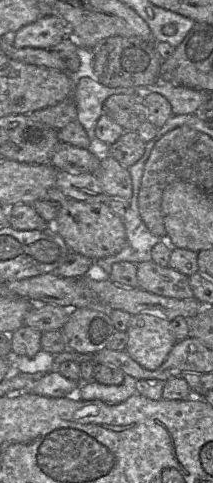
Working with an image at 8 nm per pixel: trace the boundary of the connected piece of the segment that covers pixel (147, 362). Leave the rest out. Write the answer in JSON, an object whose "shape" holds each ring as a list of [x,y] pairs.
{"shape":[[[153,313],[132,315],[125,351],[148,370],[157,369],[177,342],[170,321]]]}

